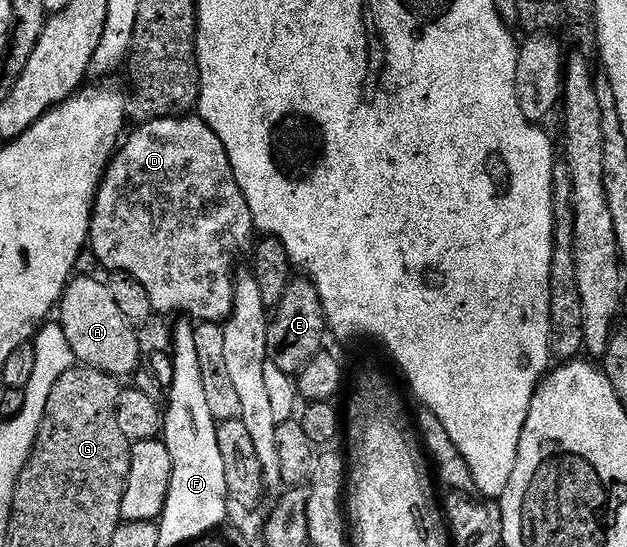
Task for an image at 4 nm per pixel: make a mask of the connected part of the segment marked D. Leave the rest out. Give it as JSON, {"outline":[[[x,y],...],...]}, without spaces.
{"outline":[[[197,114],[150,120],[147,124],[137,125],[133,130],[135,132],[131,136],[129,133],[121,141],[120,147],[114,153],[114,159],[107,166],[106,173],[102,175],[102,181],[94,199],[94,212],[90,216],[89,251],[93,253],[94,259],[99,265],[102,266],[103,264],[106,267],[107,273],[123,272],[132,278],[136,278],[136,282],[140,282],[140,286],[144,286],[144,290],[148,294],[148,302],[152,302],[155,313],[161,314],[163,312],[164,315],[170,316],[173,312],[183,312],[186,315],[183,317],[194,322],[222,324],[232,314],[234,281],[236,273],[239,271],[239,269],[237,270],[238,259],[245,252],[247,255],[256,243],[256,229],[252,210],[248,210],[244,190],[240,190],[240,182],[236,182],[236,174],[232,170],[228,150],[224,150],[224,142],[220,142],[220,138],[216,138],[216,134],[212,134],[210,127]]]}

